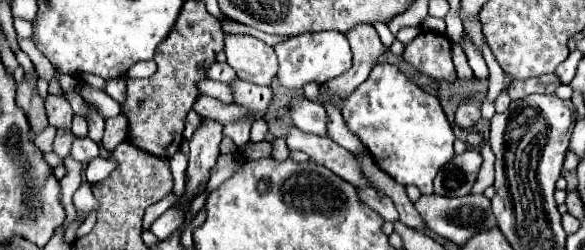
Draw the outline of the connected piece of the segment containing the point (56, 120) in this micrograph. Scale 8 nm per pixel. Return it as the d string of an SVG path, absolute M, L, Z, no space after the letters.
M51 96L45 100L45 108L47 108L47 120L51 126L55 126L57 130L71 130L71 118L73 118L73 110L71 104L65 100L65 96Z

